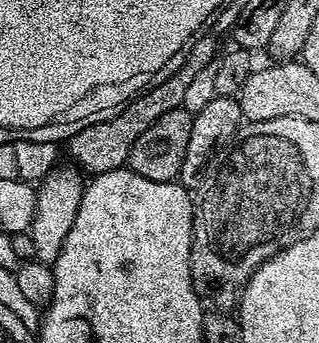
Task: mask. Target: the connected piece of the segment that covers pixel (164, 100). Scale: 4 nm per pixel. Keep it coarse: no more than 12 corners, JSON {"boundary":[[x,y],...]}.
{"boundary":[[201,34],[171,78],[157,80],[125,107],[67,141],[82,173],[126,167],[135,138],[218,59]]}

